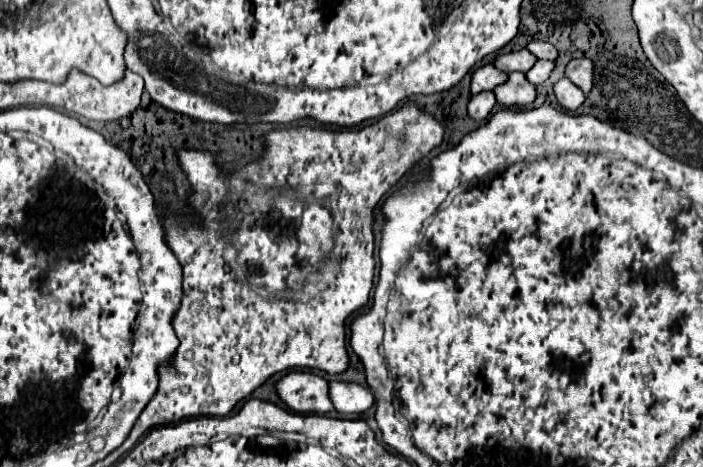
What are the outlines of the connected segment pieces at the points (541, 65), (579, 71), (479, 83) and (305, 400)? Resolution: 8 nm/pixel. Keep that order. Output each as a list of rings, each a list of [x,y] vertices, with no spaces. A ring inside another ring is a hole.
[[[537,60],[537,64],[527,72],[527,80],[531,80],[531,84],[543,84],[549,74],[553,72],[555,68],[555,62],[551,60]]]
[[[585,58],[571,60],[571,62],[567,64],[565,76],[567,76],[573,84],[577,84],[585,94],[589,94],[591,88],[593,88],[593,62],[591,62],[591,60],[585,60]]]
[[[487,64],[483,68],[477,68],[473,72],[473,80],[471,80],[471,92],[473,94],[479,94],[479,92],[485,92],[485,90],[493,90],[495,86],[503,84],[507,80],[507,74],[497,70],[495,66]]]
[[[291,372],[277,382],[279,398],[295,412],[329,414],[335,412],[329,400],[329,382],[313,372]]]

